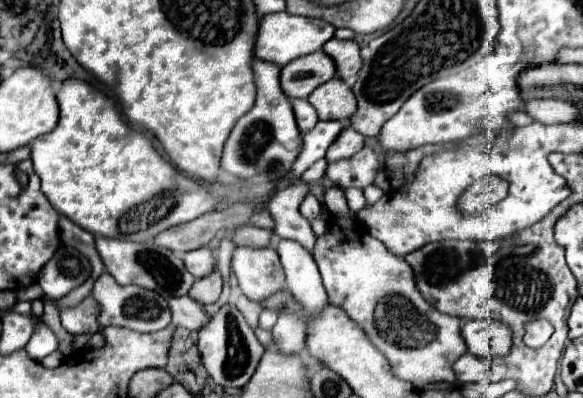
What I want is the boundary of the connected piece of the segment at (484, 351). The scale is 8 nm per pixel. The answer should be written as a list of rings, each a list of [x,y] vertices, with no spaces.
[[[468,320],[462,326],[462,338],[468,352],[484,360],[492,360],[494,356],[502,356],[510,350],[510,330],[500,322]]]

